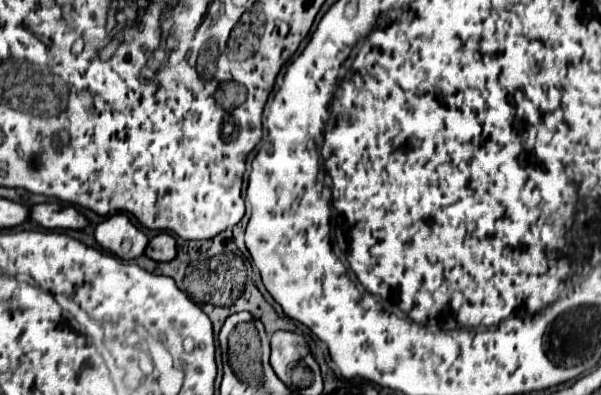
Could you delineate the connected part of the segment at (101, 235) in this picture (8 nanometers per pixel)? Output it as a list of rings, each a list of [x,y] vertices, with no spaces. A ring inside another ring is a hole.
[[[113,214],[111,218],[97,224],[95,240],[99,242],[99,246],[123,260],[133,260],[141,256],[149,242],[149,238],[141,230],[137,230],[125,214]],[[123,240],[127,240],[131,248],[123,248]]]

